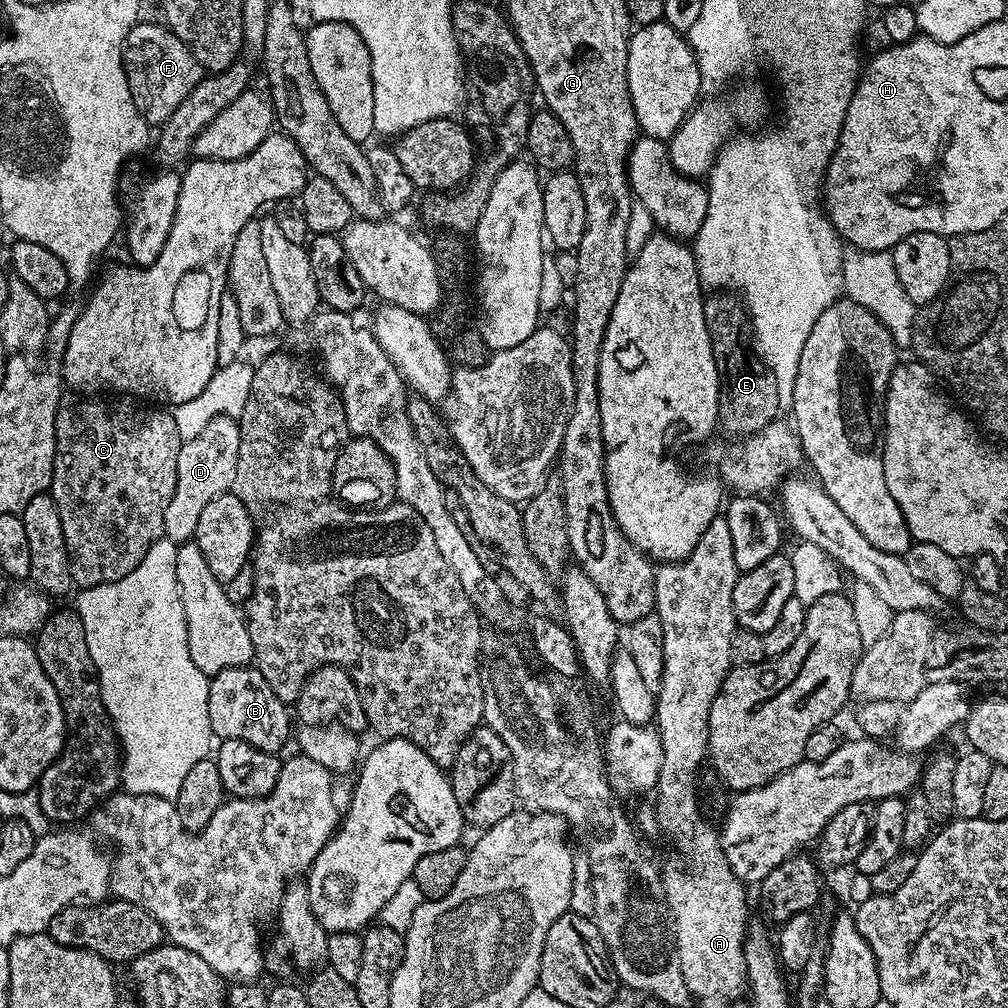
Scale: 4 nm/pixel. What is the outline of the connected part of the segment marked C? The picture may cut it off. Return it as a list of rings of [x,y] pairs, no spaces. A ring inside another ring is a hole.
[[[76,398],[73,404],[61,403],[56,415],[56,453],[54,454],[54,470],[52,471],[52,487],[50,494],[54,498],[54,506],[58,506],[58,518],[62,518],[62,538],[66,538],[66,550],[70,562],[72,583],[77,589],[102,586],[106,582],[114,582],[127,572],[133,572],[142,562],[146,550],[150,550],[153,542],[164,536],[164,519],[166,506],[170,506],[170,498],[174,494],[174,486],[178,478],[178,450],[182,443],[178,434],[175,415],[160,406],[144,406],[135,408],[132,404],[111,404],[108,398]]]

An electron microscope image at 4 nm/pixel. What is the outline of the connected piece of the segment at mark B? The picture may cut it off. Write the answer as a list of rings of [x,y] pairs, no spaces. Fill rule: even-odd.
[[[255,666],[227,668],[211,677],[206,710],[210,714],[213,737],[250,742],[250,746],[267,752],[279,753],[280,747],[288,740],[288,731],[292,732],[294,728],[289,705],[283,704],[278,694],[270,690],[270,682],[262,678],[260,669]]]

